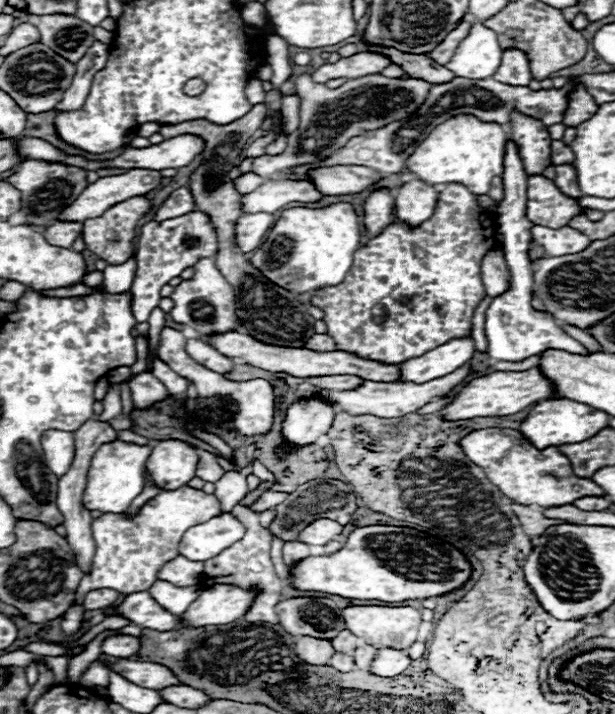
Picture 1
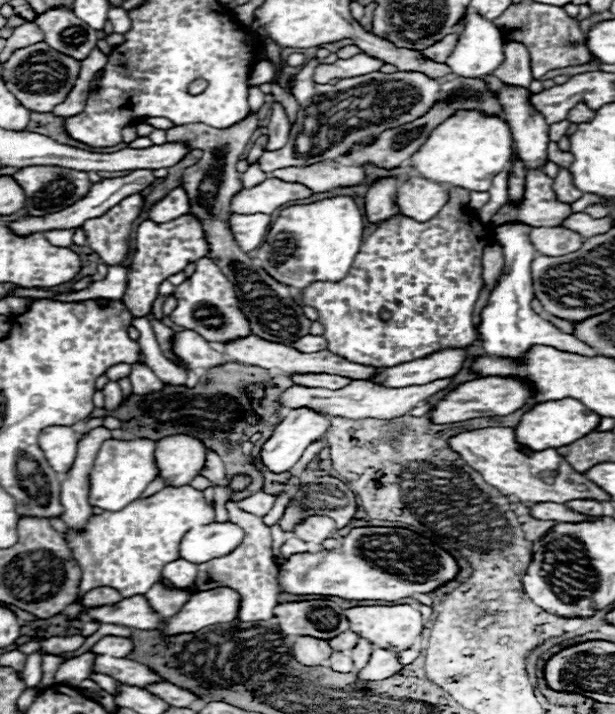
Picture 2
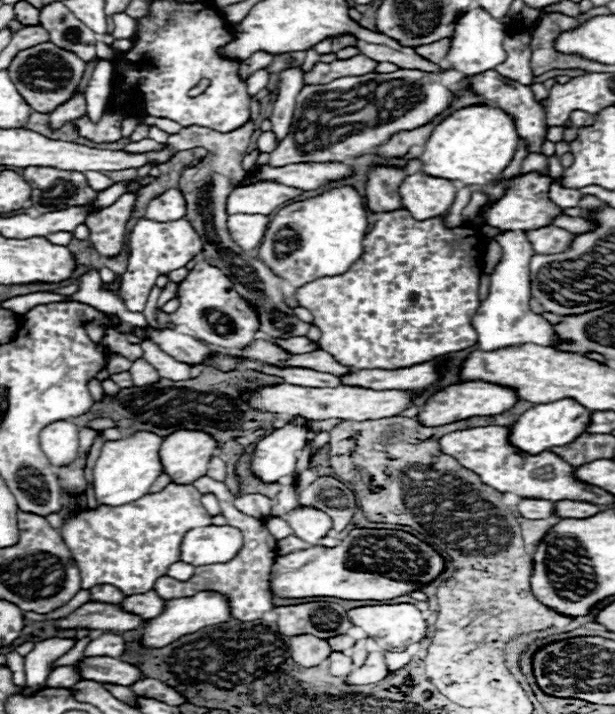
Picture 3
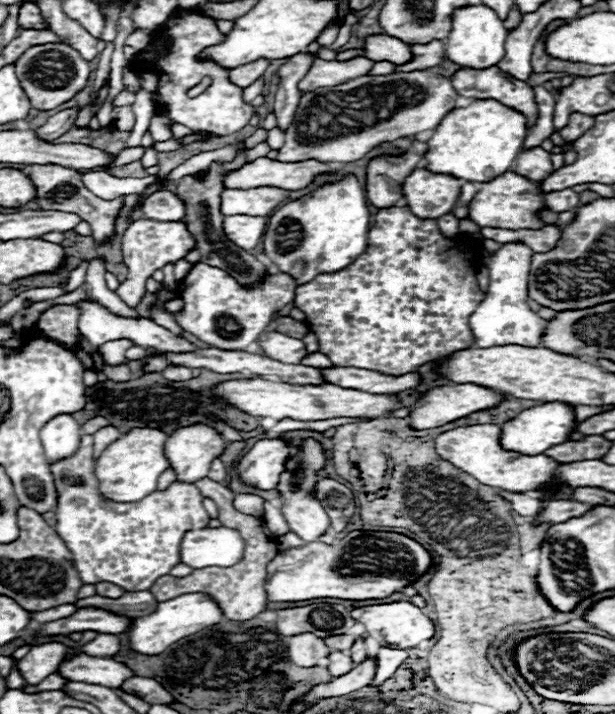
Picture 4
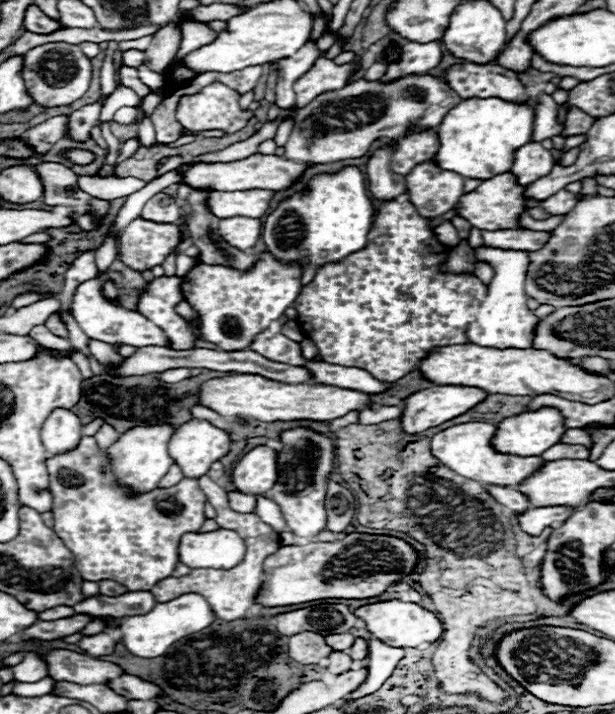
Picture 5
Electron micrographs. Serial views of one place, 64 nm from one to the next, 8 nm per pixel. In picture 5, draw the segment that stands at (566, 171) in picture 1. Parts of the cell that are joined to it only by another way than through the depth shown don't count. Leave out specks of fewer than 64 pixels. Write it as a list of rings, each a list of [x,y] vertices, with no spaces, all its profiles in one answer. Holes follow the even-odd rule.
[[[560,190],[552,196],[548,196],[544,202],[542,202],[542,208],[546,212],[550,212],[552,216],[558,216],[558,214],[568,214],[574,206],[578,204],[578,198],[576,194],[568,192],[568,190]]]

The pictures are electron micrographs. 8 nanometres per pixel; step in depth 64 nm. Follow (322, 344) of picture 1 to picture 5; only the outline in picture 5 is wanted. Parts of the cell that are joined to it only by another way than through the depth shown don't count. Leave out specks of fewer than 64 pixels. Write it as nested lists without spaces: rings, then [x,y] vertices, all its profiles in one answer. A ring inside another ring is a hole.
[[[264,330],[264,334],[258,334],[254,338],[252,350],[262,354],[268,360],[274,360],[274,362],[282,362],[282,364],[290,364],[290,366],[304,366],[306,364],[300,344],[292,342],[290,338],[286,338],[280,332],[274,334],[270,330]]]

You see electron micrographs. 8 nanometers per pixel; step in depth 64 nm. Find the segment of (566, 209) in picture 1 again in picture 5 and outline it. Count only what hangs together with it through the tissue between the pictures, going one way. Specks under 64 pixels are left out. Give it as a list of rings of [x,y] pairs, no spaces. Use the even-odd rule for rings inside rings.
[[[508,172],[508,174],[500,174],[500,178],[490,178],[488,182],[482,182],[474,192],[464,194],[464,198],[460,198],[462,206],[458,208],[458,212],[474,228],[480,228],[480,230],[518,228],[518,218],[526,210],[526,200],[530,198],[524,196],[524,186],[520,186],[516,176]]]

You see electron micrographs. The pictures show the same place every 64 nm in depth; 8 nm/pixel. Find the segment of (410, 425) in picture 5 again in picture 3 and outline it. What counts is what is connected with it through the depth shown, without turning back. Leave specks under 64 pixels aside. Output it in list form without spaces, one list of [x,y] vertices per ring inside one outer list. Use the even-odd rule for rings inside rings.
[[[460,382],[460,384],[434,392],[434,396],[420,408],[418,420],[424,426],[444,426],[444,424],[452,424],[452,422],[466,420],[472,416],[496,416],[496,414],[504,414],[512,410],[518,400],[520,398],[516,390],[508,386],[500,386],[492,382]]]

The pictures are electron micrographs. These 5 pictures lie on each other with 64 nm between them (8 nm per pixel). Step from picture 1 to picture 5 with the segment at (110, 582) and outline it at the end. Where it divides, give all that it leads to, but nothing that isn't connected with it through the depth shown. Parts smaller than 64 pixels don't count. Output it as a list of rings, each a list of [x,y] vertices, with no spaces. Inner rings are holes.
[[[82,436],[80,446],[66,456],[70,458],[64,460],[64,456],[60,456],[58,464],[52,464],[52,458],[50,462],[46,462],[50,472],[50,492],[54,496],[52,528],[68,546],[68,550],[74,554],[74,566],[80,572],[82,580],[88,582],[114,580],[126,586],[128,590],[138,592],[138,590],[150,590],[158,580],[170,576],[174,566],[178,564],[178,544],[182,534],[200,530],[200,526],[206,520],[204,516],[206,496],[202,494],[198,480],[184,478],[168,490],[156,488],[138,498],[126,498],[124,490],[114,486],[112,470],[108,466],[108,460],[104,458],[104,452],[98,450],[96,440],[86,440],[86,436]]]

